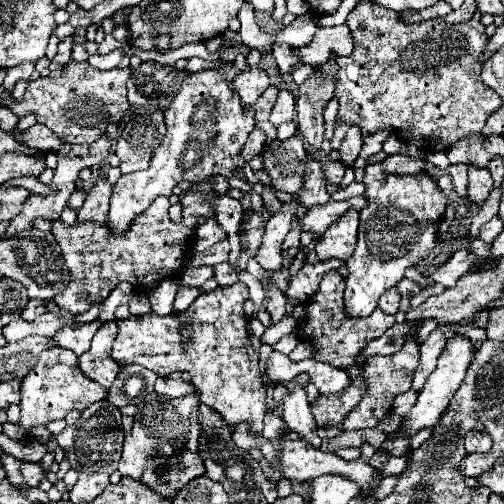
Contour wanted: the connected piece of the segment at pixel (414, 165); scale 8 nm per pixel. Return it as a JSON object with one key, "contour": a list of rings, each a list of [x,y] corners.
{"contour":[[[396,153],[396,155],[388,155],[384,161],[380,161],[382,169],[390,175],[416,175],[424,171],[424,161]]]}

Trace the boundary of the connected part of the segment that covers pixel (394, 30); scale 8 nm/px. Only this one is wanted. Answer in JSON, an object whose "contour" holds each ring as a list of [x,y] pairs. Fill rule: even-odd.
{"contour":[[[360,3],[350,11],[346,25],[354,39],[354,51],[348,57],[336,59],[338,71],[334,99],[340,103],[340,109],[334,125],[334,137],[330,141],[332,149],[338,149],[344,133],[356,125],[366,133],[390,129],[396,137],[426,153],[446,151],[452,143],[480,133],[488,115],[500,107],[500,97],[496,97],[496,93],[492,93],[492,89],[488,89],[488,85],[480,79],[480,57],[488,45],[480,13],[476,13],[472,21],[458,25],[448,25],[442,17],[422,23],[404,23],[392,9],[374,3]]]}

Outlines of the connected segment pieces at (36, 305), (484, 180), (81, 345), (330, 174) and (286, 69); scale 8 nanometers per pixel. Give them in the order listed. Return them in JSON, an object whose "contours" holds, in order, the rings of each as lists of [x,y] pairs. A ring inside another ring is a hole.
{"contours":[[[[28,301],[28,305],[22,309],[22,313],[20,313],[20,317],[22,319],[26,319],[26,321],[34,321],[36,317],[40,317],[44,311],[46,311],[46,307],[44,307],[46,303],[44,301]]],[[[468,167],[468,197],[470,197],[470,201],[474,201],[476,205],[482,205],[488,199],[492,187],[494,187],[494,183],[492,183],[488,169]]],[[[92,321],[92,323],[72,323],[72,325],[64,325],[56,335],[54,341],[56,345],[74,351],[76,355],[86,353],[88,345],[96,333],[96,329],[100,329],[102,321]]],[[[328,161],[326,163],[326,183],[340,185],[342,177],[344,177],[344,165],[340,165],[338,161]]],[[[276,45],[272,49],[272,55],[274,55],[274,59],[276,59],[278,69],[280,69],[282,75],[290,75],[298,65],[302,65],[296,49],[292,49],[290,45]]]]}

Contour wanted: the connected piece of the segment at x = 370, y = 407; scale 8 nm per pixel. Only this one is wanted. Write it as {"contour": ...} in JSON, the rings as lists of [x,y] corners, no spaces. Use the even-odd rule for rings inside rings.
{"contour":[[[416,341],[404,343],[404,347],[398,353],[394,353],[394,355],[374,355],[374,357],[368,357],[364,361],[364,373],[362,373],[364,383],[366,383],[366,393],[360,399],[360,403],[356,405],[356,409],[352,409],[352,413],[348,413],[348,417],[344,419],[344,425],[342,425],[344,431],[376,427],[382,421],[382,417],[386,413],[390,413],[394,397],[410,389],[412,375],[414,375],[414,369],[418,365],[418,359],[420,359],[420,353],[418,353]]]}

